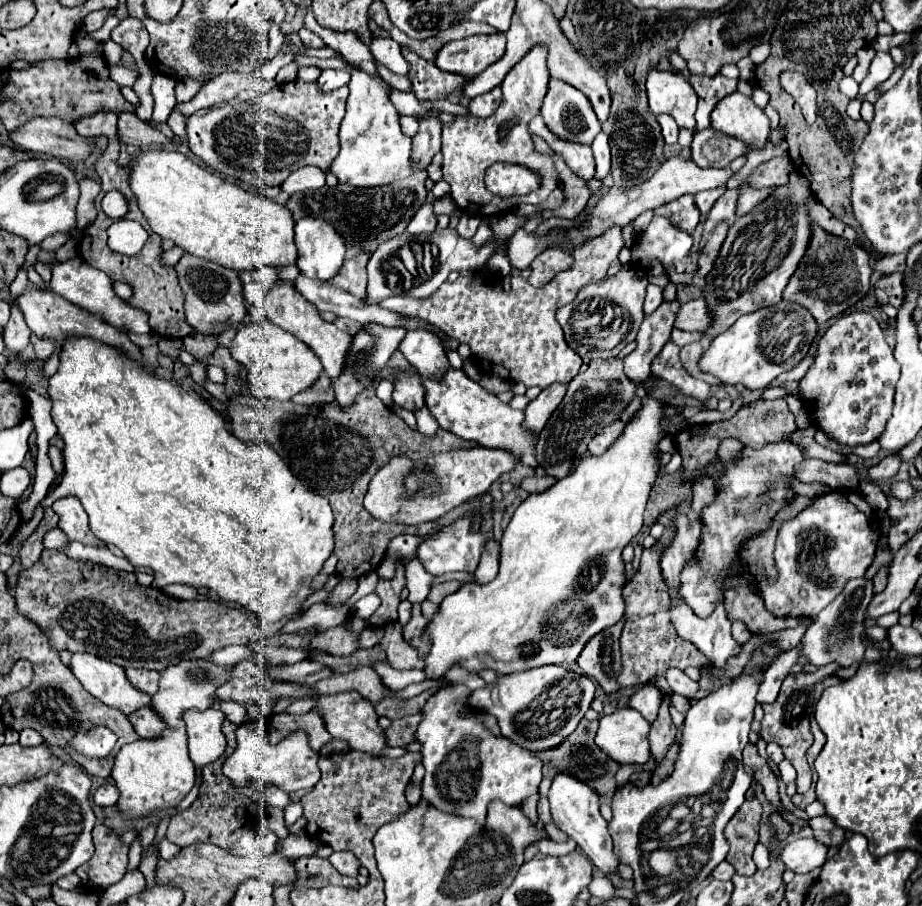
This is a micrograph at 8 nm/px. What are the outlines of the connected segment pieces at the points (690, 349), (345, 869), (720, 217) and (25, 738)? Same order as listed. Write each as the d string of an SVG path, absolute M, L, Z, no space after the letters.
M687 344L681 348L681 362L683 366L687 368L687 372L695 378L701 378L705 382L709 382L709 386L721 386L721 382L717 382L717 378L713 378L711 374L705 374L701 372L699 368L699 360L701 360L701 354L705 352L703 344Z
M341 850L341 852L333 852L331 856L329 856L329 862L341 872L341 874L345 874L345 876L353 876L353 878L357 878L359 876L359 866L361 866L361 862L357 860L357 856L353 854L353 852L349 852L349 850Z
M725 190L725 194L715 202L713 210L709 212L709 218L703 222L703 236L707 236L719 222L735 222L735 204L737 204L739 190Z
M21 730L21 740L19 742L23 746L37 746L37 744L43 744L43 738L35 730Z

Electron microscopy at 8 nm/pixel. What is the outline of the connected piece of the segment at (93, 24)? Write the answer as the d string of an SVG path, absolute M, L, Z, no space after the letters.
M97 10L97 12L89 14L89 16L83 20L83 28L87 28L87 30L99 30L99 28L105 24L105 20L107 20L109 16L113 16L113 14L115 14L115 10Z

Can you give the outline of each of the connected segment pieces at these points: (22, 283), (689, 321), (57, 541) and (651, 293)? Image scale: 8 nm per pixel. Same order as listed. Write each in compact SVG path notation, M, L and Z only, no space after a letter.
M19 269L19 272L17 273L16 278L9 286L9 293L10 293L10 299L7 301L7 303L11 306L15 304L15 297L20 295L22 291L24 291L25 287L29 283L27 272L23 269Z
M691 300L687 304L681 306L679 314L677 314L677 320L675 320L675 328L679 330L707 330L711 324L711 316L709 316L709 310L705 306L703 300Z
M53 528L53 530L49 530L49 532L45 534L43 544L45 544L45 548L53 548L53 550L59 550L59 552L61 552L61 550L69 544L69 540L67 540L65 532L61 532L59 528Z
M649 284L647 296L645 296L645 314L653 314L661 302L663 302L663 288Z

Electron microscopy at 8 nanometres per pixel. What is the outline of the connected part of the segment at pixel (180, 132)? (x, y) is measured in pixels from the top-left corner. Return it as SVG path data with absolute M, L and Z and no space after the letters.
M173 112L171 116L169 116L169 120L167 120L167 124L169 124L169 128L175 132L175 136L179 136L181 140L185 140L185 116L181 116L179 112Z

